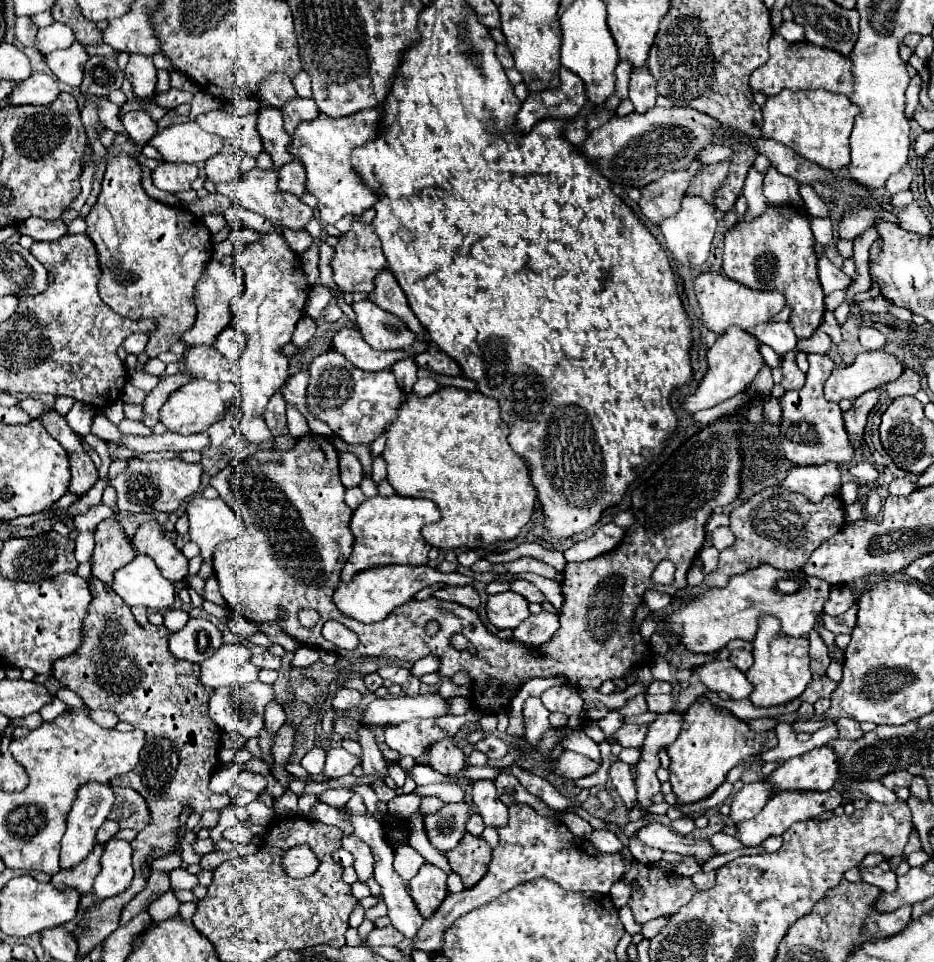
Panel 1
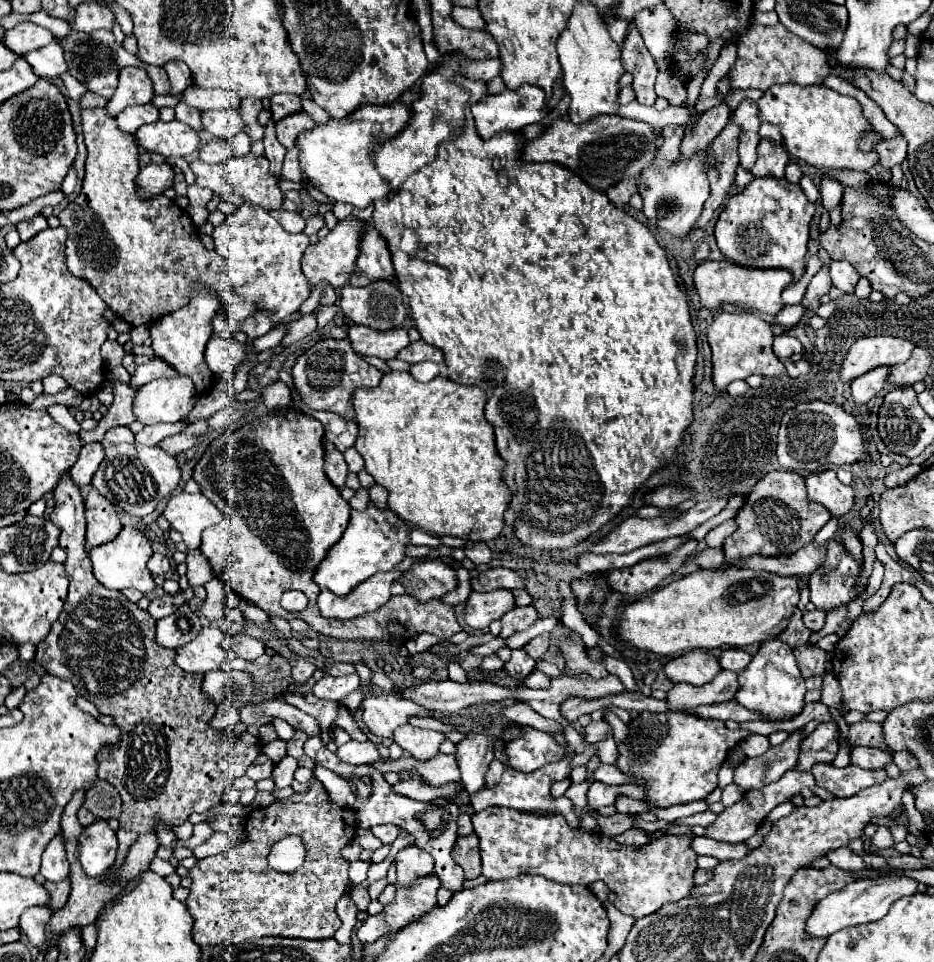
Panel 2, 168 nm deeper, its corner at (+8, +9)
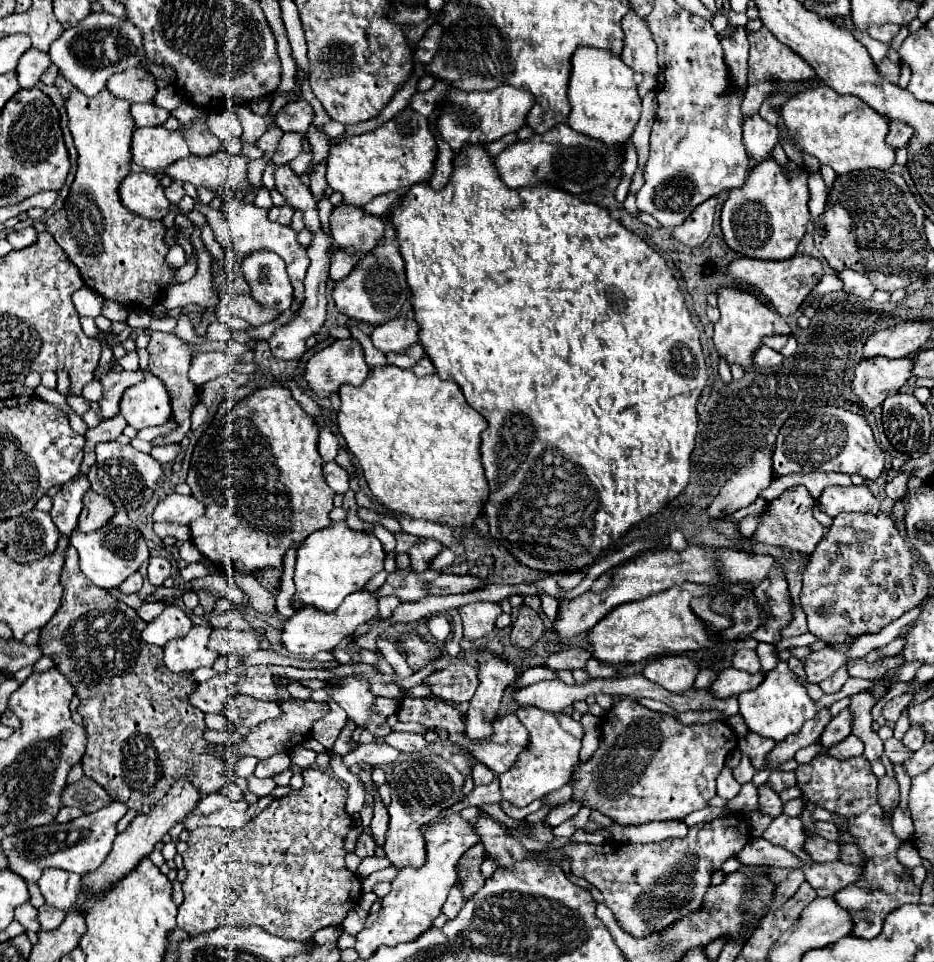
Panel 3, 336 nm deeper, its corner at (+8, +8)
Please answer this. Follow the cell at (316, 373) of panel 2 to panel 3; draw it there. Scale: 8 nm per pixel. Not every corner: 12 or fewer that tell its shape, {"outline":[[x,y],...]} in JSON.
{"outline":[[355,338],[335,340],[307,362],[321,398],[369,372]]}

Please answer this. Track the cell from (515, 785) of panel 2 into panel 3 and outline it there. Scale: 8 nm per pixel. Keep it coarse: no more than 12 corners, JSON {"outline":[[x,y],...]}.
{"outline":[[521,706],[529,732],[501,796],[523,808],[565,786],[583,726],[569,712]]}

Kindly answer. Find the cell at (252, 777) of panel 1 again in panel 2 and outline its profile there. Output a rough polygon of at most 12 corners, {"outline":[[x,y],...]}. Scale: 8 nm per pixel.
{"outline":[[267,755],[249,765],[247,777],[253,781],[271,777],[273,761]]}

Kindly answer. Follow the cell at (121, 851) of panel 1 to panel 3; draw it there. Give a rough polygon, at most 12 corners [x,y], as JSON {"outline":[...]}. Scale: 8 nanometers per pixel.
{"outline":[[123,802],[1,840],[27,884],[43,870],[85,876],[107,858]]}

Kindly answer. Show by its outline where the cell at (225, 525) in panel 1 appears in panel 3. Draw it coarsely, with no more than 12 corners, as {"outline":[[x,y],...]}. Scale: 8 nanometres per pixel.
{"outline":[[169,494],[153,510],[153,522],[191,524],[203,516],[193,496]]}

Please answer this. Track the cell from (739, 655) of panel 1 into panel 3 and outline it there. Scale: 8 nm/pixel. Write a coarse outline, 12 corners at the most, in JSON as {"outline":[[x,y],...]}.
{"outline":[[737,650],[733,666],[745,672],[759,672],[755,650]]}

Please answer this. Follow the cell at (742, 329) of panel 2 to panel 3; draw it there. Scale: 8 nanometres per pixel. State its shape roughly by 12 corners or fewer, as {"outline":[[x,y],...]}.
{"outline":[[717,290],[713,342],[729,364],[753,366],[763,336],[789,334],[757,296]]}

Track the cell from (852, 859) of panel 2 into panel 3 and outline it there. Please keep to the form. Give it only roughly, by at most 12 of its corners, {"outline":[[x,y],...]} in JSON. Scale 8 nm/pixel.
{"outline":[[821,836],[805,840],[813,862],[833,862],[839,846]]}

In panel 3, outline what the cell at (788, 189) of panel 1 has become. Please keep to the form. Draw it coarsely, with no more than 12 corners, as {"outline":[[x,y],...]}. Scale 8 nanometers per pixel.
{"outline":[[759,114],[743,120],[743,144],[755,162],[771,158],[777,126]]}

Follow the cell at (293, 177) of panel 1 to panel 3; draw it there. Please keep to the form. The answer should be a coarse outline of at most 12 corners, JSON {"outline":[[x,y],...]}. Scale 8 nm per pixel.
{"outline":[[307,136],[303,152],[289,164],[297,176],[307,172],[313,158]]}

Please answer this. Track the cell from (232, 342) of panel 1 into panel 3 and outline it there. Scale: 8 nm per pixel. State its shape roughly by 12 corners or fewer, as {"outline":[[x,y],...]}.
{"outline":[[225,352],[193,356],[189,380],[203,386],[227,374],[233,358]]}

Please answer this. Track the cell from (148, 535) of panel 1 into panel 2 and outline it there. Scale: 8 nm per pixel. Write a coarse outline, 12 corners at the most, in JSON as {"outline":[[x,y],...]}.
{"outline":[[153,553],[147,567],[153,575],[169,571],[169,559]]}

